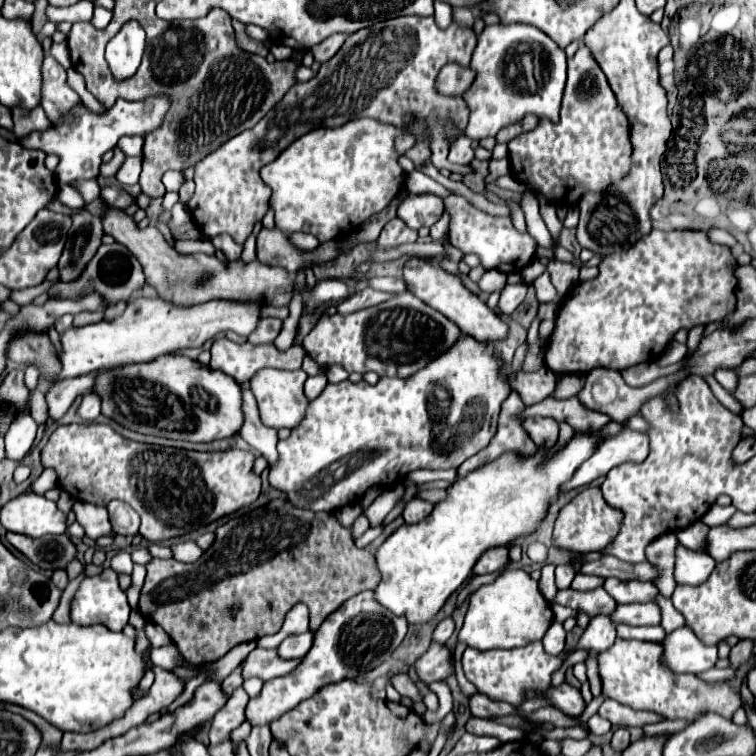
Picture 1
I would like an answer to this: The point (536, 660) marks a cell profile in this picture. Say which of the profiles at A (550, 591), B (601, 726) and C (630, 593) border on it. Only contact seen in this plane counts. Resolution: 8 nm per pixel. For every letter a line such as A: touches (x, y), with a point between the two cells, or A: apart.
A: apart
B: apart
C: apart

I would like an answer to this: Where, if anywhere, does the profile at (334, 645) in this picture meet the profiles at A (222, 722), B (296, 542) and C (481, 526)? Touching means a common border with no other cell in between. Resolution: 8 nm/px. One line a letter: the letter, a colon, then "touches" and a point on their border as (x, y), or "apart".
A: touches (245, 709)
B: touches (340, 606)
C: touches (388, 609)

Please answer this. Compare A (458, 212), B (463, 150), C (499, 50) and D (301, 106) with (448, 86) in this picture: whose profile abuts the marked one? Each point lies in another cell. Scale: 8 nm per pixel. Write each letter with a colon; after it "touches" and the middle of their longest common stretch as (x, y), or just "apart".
A: apart
B: apart
C: touches (472, 81)
D: touches (437, 76)

